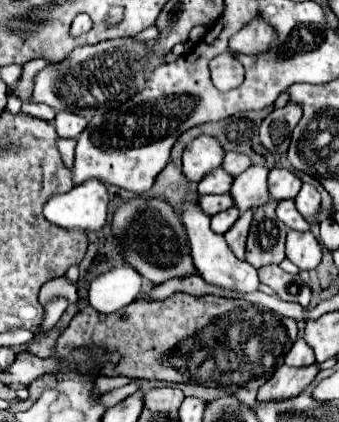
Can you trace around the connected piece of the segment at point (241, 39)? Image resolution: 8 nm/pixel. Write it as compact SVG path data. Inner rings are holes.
M255 19L247 27L243 27L243 31L231 37L229 49L245 55L257 55L265 51L273 39L275 39L275 31L261 19Z

